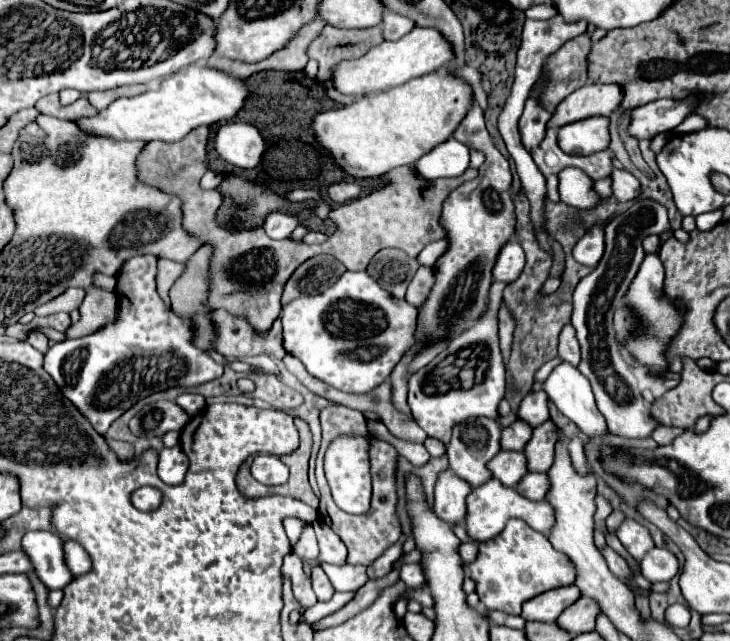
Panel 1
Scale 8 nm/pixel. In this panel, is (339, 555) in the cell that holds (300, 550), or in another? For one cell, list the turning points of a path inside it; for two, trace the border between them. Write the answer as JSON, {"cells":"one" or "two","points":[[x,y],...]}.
{"cells":"two","points":[[311,524],[312,528],[314,529],[314,532],[316,533],[317,541],[319,544],[319,556],[317,561]]}

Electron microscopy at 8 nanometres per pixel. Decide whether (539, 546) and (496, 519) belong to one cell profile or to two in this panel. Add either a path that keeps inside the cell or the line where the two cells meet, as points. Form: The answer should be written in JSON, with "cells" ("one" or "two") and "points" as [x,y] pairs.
{"cells":"two","points":[[477,543],[491,540],[494,536],[497,536],[504,530],[508,520],[512,518],[521,518],[534,530],[547,534]]}

